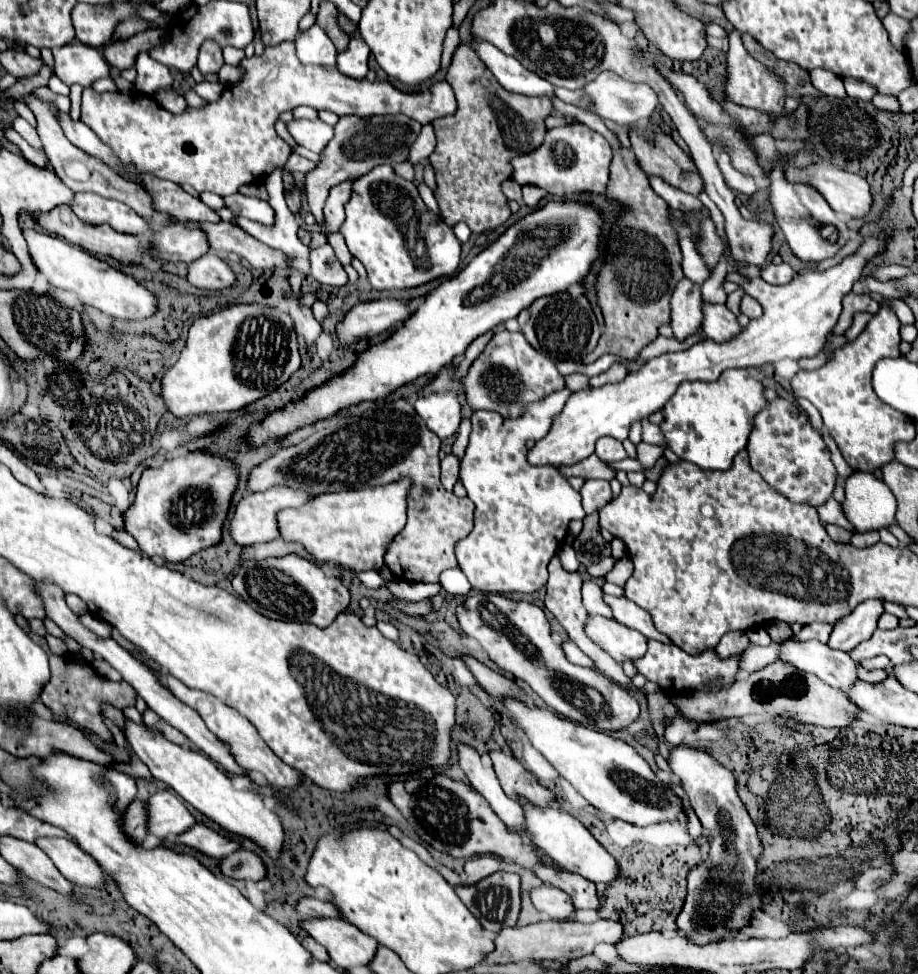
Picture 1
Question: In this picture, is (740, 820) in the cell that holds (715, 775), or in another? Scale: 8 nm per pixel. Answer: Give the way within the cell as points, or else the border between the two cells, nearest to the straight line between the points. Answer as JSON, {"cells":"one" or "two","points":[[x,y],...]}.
{"cells":"one","points":[[731,809]]}

